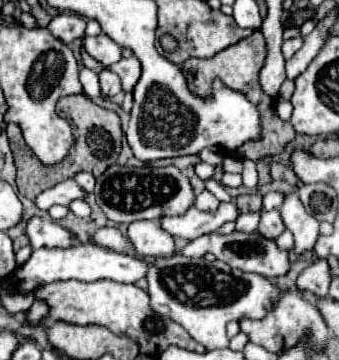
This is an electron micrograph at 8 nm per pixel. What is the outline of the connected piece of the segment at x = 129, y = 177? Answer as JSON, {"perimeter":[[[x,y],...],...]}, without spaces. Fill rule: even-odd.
{"perimeter":[[[114,164],[100,178],[96,178],[94,194],[96,206],[106,214],[108,220],[118,224],[130,224],[134,220],[152,220],[162,216],[178,216],[184,214],[194,202],[190,182],[176,166],[132,168]]]}

